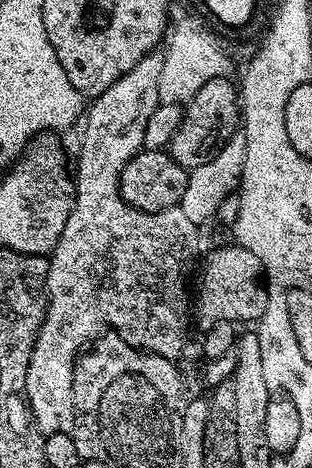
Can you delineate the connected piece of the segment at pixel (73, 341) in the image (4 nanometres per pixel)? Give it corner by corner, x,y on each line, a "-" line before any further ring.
145,54
131,70
120,76
120,80
116,80
116,84
93,99
84,114
86,127
82,130
82,143
78,146
78,167
72,170
74,207
68,216
68,224
64,224
64,232
60,232
60,240
48,255
50,267
46,277
46,315
36,336
32,360
28,360
26,373
26,402
30,405
34,422
45,435
73,431
74,364
80,351
89,347
105,331
102,329
106,325
114,329
111,331
124,336
129,345
139,347
148,354
178,360
186,349
190,310
192,314
192,290
190,294
186,277
194,261
195,266
199,261
199,227
194,226
178,206
146,214
127,204
118,191
120,172
124,164
128,164
128,160
132,160
143,149
142,140
148,116
152,116
158,107
160,72
164,72
162,54

